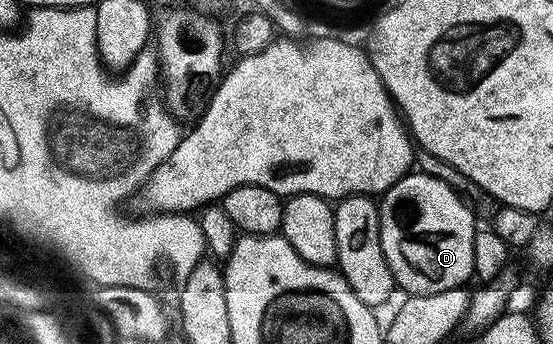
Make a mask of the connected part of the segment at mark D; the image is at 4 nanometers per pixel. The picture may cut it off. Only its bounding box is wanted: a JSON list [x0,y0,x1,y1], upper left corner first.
[379,171,473,294]

